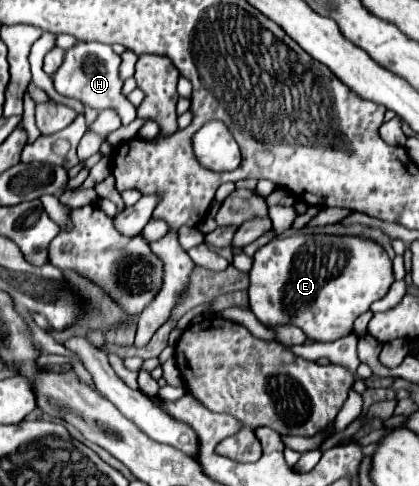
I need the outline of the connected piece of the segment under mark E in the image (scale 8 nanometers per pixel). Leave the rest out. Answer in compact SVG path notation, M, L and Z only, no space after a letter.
M302 233L276 239L256 251L254 265L250 271L248 295L250 295L250 309L260 319L260 323L264 325L290 323L300 327L312 341L332 343L340 337L350 335L356 317L366 313L374 301L382 299L392 283L394 283L392 259L372 239L364 239L360 235Z

